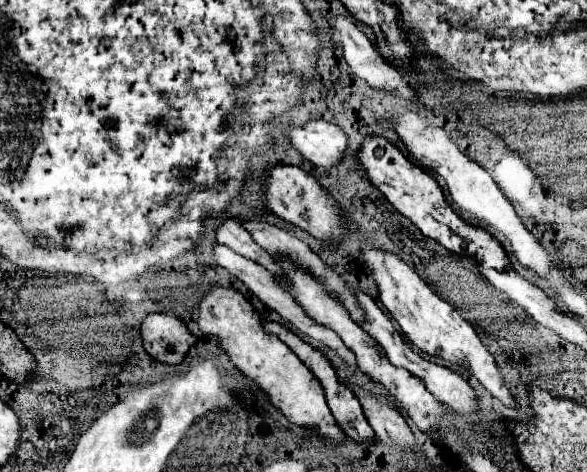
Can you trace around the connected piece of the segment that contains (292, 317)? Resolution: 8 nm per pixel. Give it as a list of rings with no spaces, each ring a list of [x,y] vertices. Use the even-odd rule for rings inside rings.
[[[213,243],[213,257],[215,257],[215,261],[217,261],[219,267],[227,269],[231,275],[235,275],[239,281],[243,281],[243,283],[247,285],[247,289],[249,289],[253,295],[259,297],[259,301],[263,301],[271,311],[277,311],[289,325],[293,325],[293,327],[295,327],[297,331],[301,331],[303,335],[307,335],[307,337],[311,337],[311,339],[317,339],[317,341],[321,341],[323,345],[331,347],[339,357],[343,357],[343,359],[347,361],[349,367],[353,367],[353,369],[357,367],[355,361],[353,361],[353,355],[349,355],[349,349],[341,343],[341,339],[337,339],[337,335],[335,335],[331,329],[321,327],[319,323],[315,323],[313,319],[309,319],[309,317],[303,313],[303,309],[293,301],[293,297],[279,287],[279,283],[273,279],[273,275],[269,275],[269,271],[267,271],[265,267],[261,267],[259,263],[253,263],[251,259],[245,259],[245,257],[241,257],[241,255],[237,255],[235,251],[231,251],[229,247],[225,247],[225,245],[221,245],[221,243]]]

